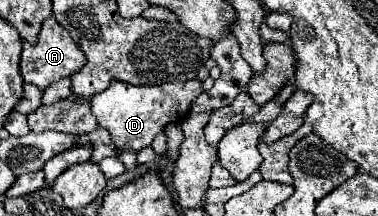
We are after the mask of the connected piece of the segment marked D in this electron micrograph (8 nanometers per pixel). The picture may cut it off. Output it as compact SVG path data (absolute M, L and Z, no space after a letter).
M192 79L190 83L166 83L156 87L136 87L122 81L112 81L110 87L94 97L90 97L92 113L98 119L98 127L106 129L112 137L112 143L118 149L140 151L152 143L152 139L164 131L168 123L182 121L188 111L190 103L202 93L202 83Z

